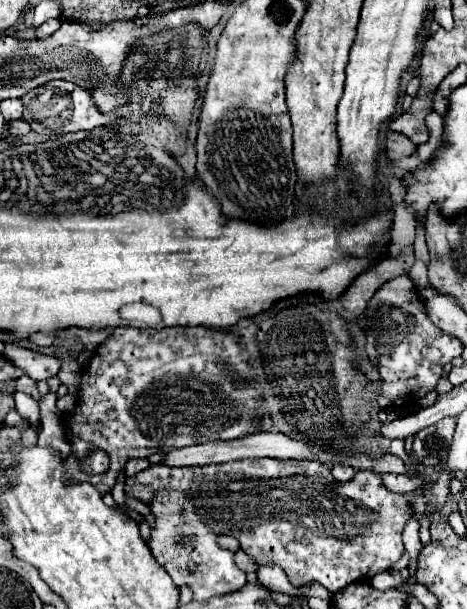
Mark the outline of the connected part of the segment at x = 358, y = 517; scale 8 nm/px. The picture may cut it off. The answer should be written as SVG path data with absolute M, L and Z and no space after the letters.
M257 458L257 460L233 460L233 462L225 462L225 464L205 464L205 466L195 466L195 468L191 468L191 466L179 466L179 468L171 468L171 466L151 466L151 468L147 468L147 470L143 470L143 472L139 472L139 474L135 474L135 476L129 476L127 480L125 480L125 494L129 494L129 496L133 496L133 498L137 498L137 500L141 500L141 502L145 502L145 504L151 504L151 496L155 496L155 492L157 492L157 488L175 488L177 492L187 492L187 496L191 496L191 500L193 500L193 506L195 506L195 510L197 510L197 514L201 516L201 520L211 528L211 532L215 532L215 534L231 534L231 536L235 536L237 540L239 540L239 544L241 544L241 550L243 552L247 552L259 566L281 566L283 570L285 570L285 574L287 574L287 578L289 578L289 582L293 584L293 586L305 586L305 584L311 584L311 582L319 582L321 586L325 586L329 592L339 592L339 590L343 590L345 586L349 586L349 584L353 584L353 582L357 582L357 580L369 580L369 578L373 578L375 574L379 574L379 572L385 572L385 570L389 570L399 558L401 558L401 554L403 554L403 542L401 542L401 534L403 534L403 526L405 526L405 522L413 516L413 508L411 508L411 498L415 496L415 494L421 494L423 490L419 488L417 492L413 492L413 494L395 494L395 492L391 492L391 490L387 490L385 486L383 486L383 480L381 480L381 476L379 474L373 474L373 472L357 472L355 474L355 478L353 480L349 480L349 482L337 482L335 478L333 478L333 474L331 474L331 470L329 470L329 466L325 466L325 464L317 464L317 462L309 462L309 460L271 460L271 458Z

